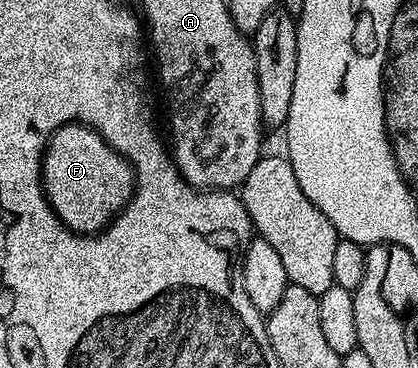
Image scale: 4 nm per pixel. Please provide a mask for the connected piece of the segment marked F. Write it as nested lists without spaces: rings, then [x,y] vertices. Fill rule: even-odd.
[[[80,123],[60,126],[52,134],[41,166],[44,192],[52,210],[78,234],[99,233],[132,198],[136,178],[132,166],[99,133]]]

